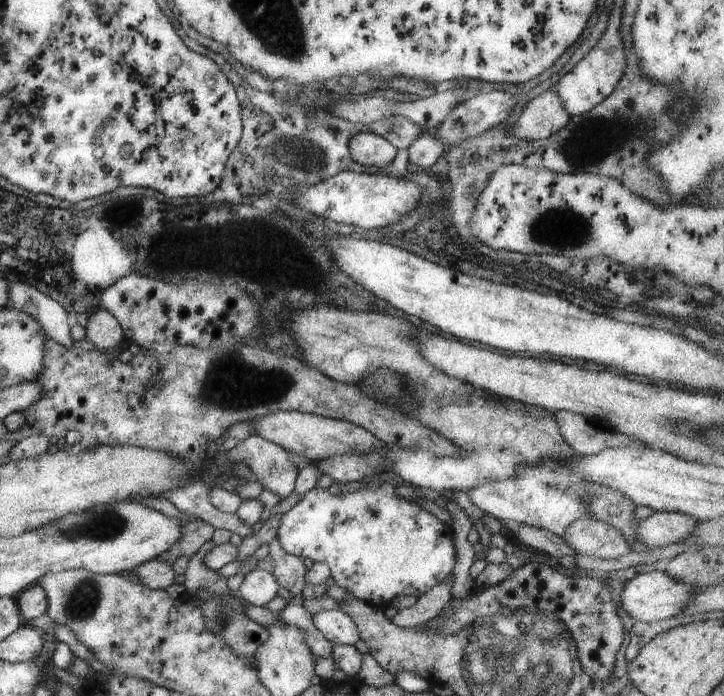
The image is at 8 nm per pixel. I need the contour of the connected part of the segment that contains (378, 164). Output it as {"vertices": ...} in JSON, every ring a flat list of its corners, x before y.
{"vertices":[[357,133,349,137,348,151,356,163,376,171,391,163,397,149,373,133]]}

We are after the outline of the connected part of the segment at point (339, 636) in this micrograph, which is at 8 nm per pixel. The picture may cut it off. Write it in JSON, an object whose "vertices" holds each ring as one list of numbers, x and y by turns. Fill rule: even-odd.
{"vertices":[[339,608,311,615,313,626,334,645,353,645,360,639,358,626]]}

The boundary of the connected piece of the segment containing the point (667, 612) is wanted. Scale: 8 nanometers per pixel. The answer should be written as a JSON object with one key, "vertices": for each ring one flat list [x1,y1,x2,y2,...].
{"vertices":[[662,570,641,573,634,576,623,587,620,596,620,607,627,616,642,623,668,619,679,614,682,606,690,599,692,588,681,581,673,580]]}

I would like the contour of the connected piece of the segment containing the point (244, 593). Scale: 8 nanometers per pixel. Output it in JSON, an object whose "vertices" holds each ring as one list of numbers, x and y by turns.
{"vertices":[[253,569,247,572,238,587,238,597,253,606,264,607,277,594,275,577,267,571]]}

